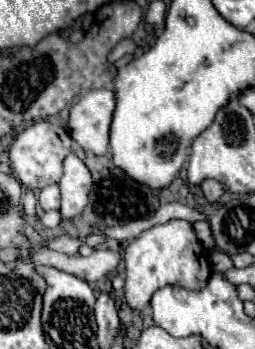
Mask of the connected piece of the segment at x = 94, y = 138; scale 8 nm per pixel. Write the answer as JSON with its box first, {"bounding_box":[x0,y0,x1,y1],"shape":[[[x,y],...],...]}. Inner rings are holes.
{"bounding_box":[70,90,116,156],"shape":[[[88,90],[70,108],[70,136],[86,152],[104,156],[108,152],[108,132],[116,108],[114,90]]]}

